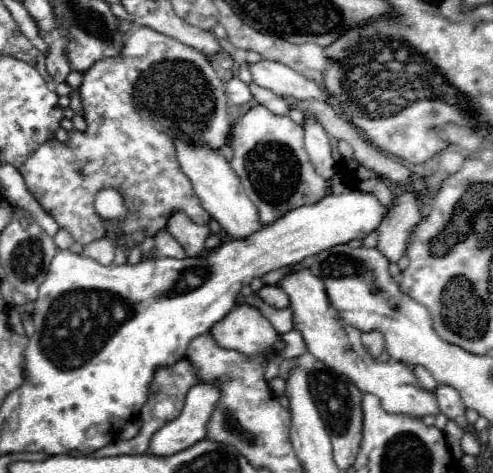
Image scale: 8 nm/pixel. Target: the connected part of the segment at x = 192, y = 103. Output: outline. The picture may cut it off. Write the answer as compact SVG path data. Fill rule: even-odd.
M139 27L125 41L117 57L93 63L83 75L79 95L87 129L83 133L75 129L69 131L67 143L51 139L39 145L21 165L25 185L39 205L81 245L97 241L107 233L115 233L115 243L121 247L139 245L145 237L155 237L167 229L167 221L175 211L183 211L193 223L209 225L211 215L201 207L191 181L181 171L177 155L173 155L173 139L169 139L169 131L179 131L187 143L205 145L215 151L227 145L233 121L227 111L225 87L205 55L149 27ZM101 189L119 191L127 207L125 219L103 219L97 215L93 201Z

